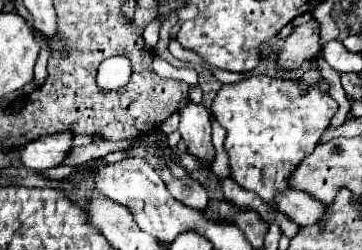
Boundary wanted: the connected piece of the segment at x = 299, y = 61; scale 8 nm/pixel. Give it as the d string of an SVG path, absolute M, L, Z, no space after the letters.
M313 18L293 28L279 54L279 66L285 70L297 70L303 66L303 62L315 58L319 50L321 50L319 22Z

